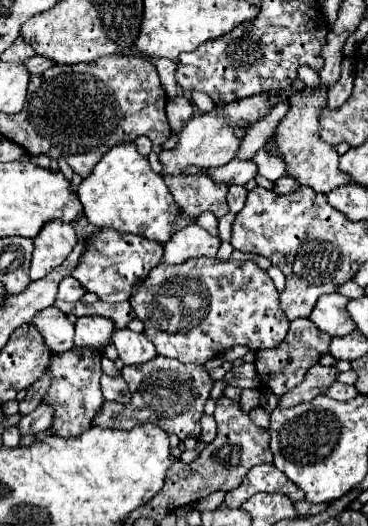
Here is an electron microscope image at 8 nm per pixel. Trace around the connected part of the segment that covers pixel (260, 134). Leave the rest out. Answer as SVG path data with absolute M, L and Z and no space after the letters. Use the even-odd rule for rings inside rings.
M283 102L283 104L277 104L267 118L263 118L261 122L257 122L255 126L251 126L249 134L243 138L241 142L241 148L237 152L237 158L241 160L251 160L255 156L257 150L261 150L267 142L267 138L273 134L275 126L279 124L279 118L283 118L287 114L287 108L289 108L289 102Z

